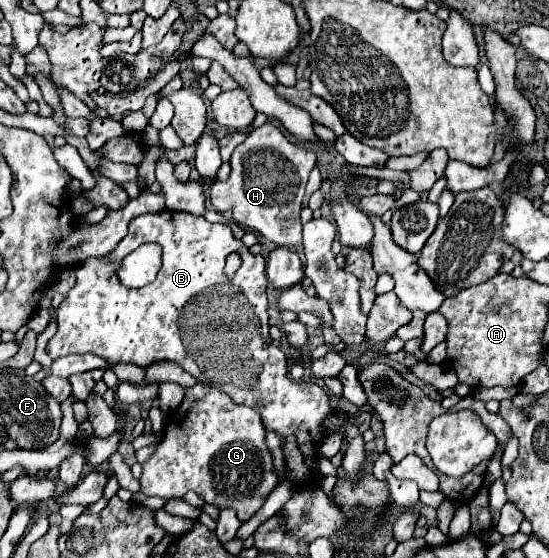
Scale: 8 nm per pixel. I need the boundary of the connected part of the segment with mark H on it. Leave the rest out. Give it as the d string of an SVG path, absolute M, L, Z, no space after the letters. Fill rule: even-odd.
M271 121L263 123L259 129L255 129L247 139L233 151L231 155L231 175L227 183L215 183L211 187L211 205L219 213L229 213L231 219L245 229L255 229L265 239L269 239L277 247L291 247L299 249L302 246L302 222L299 219L303 203L303 193L307 185L309 171L313 169L317 157L307 147L297 147L297 143L291 143L285 133L281 133L279 127L275 127Z

